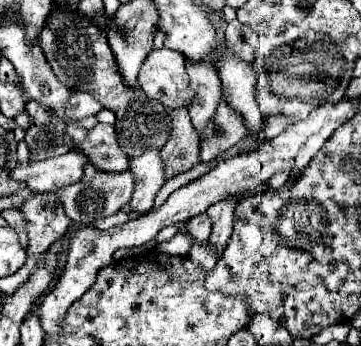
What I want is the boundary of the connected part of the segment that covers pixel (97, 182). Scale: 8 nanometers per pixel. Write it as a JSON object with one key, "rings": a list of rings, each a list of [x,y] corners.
{"rings":[[[89,162],[85,166],[85,174],[79,182],[55,190],[55,204],[63,206],[65,214],[73,222],[87,226],[93,220],[99,220],[99,218],[105,218],[105,216],[111,216],[111,214],[119,212],[121,206],[131,200],[131,194],[133,194],[133,174],[129,170],[121,172],[121,174],[111,174],[111,172],[97,170]]]}

